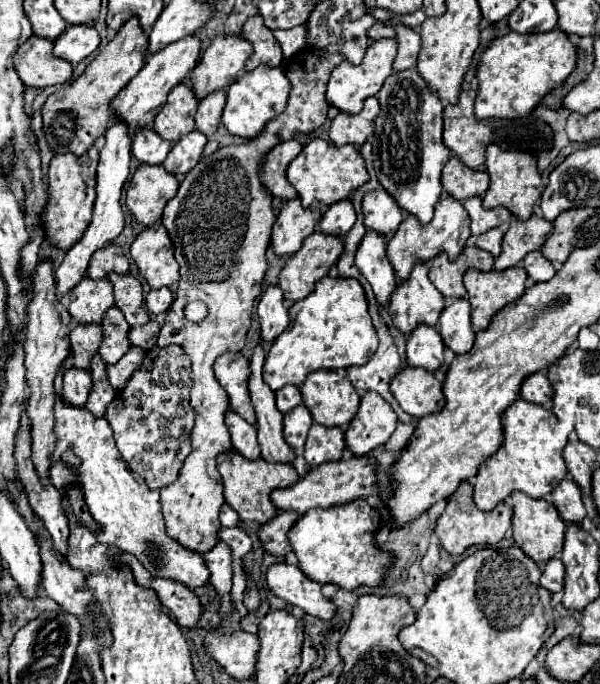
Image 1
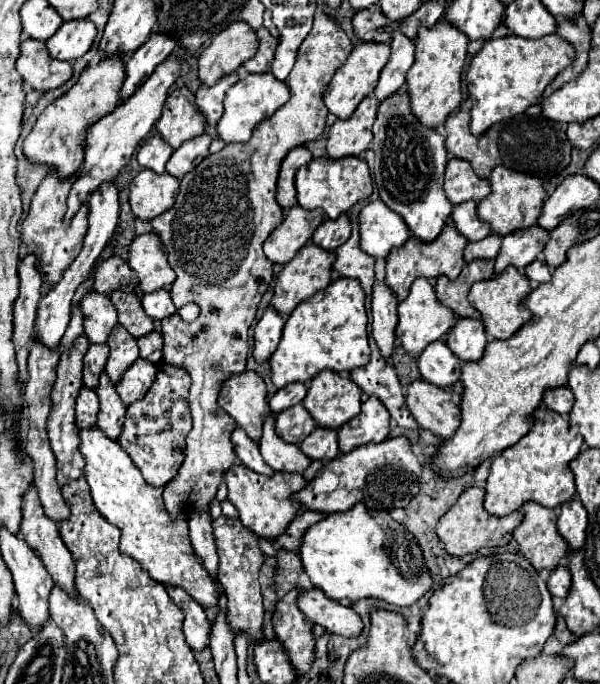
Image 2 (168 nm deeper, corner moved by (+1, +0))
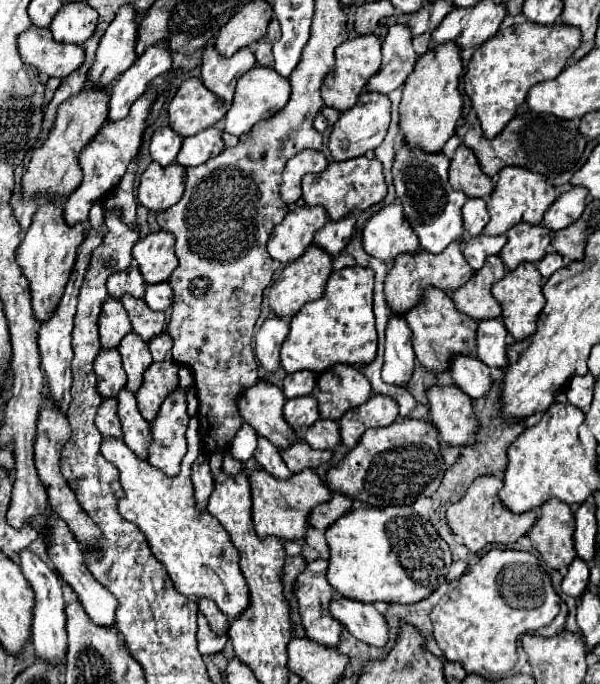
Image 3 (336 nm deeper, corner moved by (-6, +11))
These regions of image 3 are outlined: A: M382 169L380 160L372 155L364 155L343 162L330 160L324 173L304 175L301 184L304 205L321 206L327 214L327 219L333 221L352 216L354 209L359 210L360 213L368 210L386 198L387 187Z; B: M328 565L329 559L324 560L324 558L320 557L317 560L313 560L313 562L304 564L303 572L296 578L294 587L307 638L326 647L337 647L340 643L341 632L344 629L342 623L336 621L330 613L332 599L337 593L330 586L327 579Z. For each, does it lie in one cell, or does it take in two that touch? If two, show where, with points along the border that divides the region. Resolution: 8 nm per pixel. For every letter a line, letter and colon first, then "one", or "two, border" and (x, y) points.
A: one
B: one

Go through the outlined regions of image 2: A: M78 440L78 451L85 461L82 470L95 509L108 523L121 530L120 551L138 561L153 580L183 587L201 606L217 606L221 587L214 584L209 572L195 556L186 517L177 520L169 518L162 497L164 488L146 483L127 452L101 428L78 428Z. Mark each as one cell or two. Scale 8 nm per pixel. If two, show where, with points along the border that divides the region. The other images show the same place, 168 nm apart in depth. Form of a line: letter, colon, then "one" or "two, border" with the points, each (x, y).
A: one

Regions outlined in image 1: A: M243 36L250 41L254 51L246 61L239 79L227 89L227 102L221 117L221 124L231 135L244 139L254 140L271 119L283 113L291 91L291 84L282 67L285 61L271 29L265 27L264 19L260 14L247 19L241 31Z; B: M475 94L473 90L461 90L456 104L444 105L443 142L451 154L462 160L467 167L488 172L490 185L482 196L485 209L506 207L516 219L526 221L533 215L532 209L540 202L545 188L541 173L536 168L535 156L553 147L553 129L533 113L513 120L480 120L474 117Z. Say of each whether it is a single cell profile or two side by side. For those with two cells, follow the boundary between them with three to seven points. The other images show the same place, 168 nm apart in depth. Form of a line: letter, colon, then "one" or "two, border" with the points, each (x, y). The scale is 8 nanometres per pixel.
A: two, border (281, 66), (259, 65), (249, 71), (243, 71)
B: two, border (535, 155), (517, 149), (504, 151), (497, 144), (491, 143), (485, 150), (485, 169)

